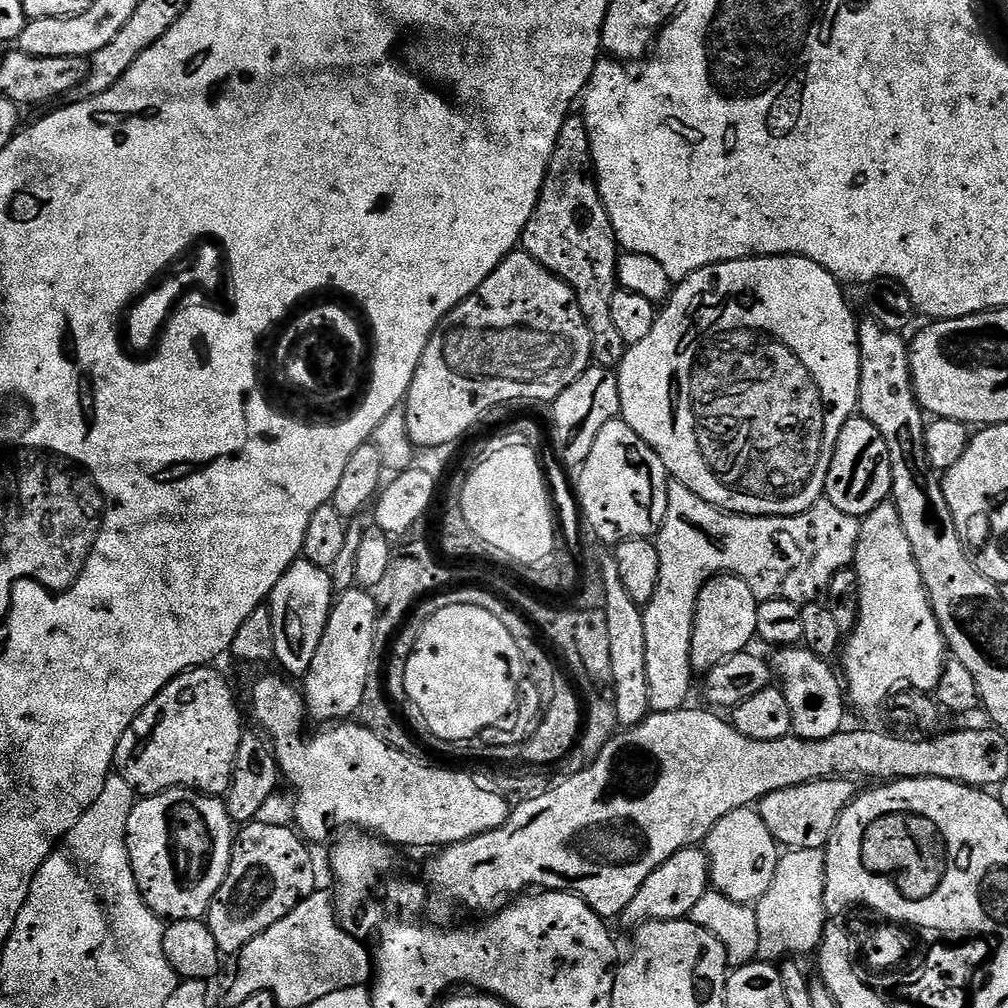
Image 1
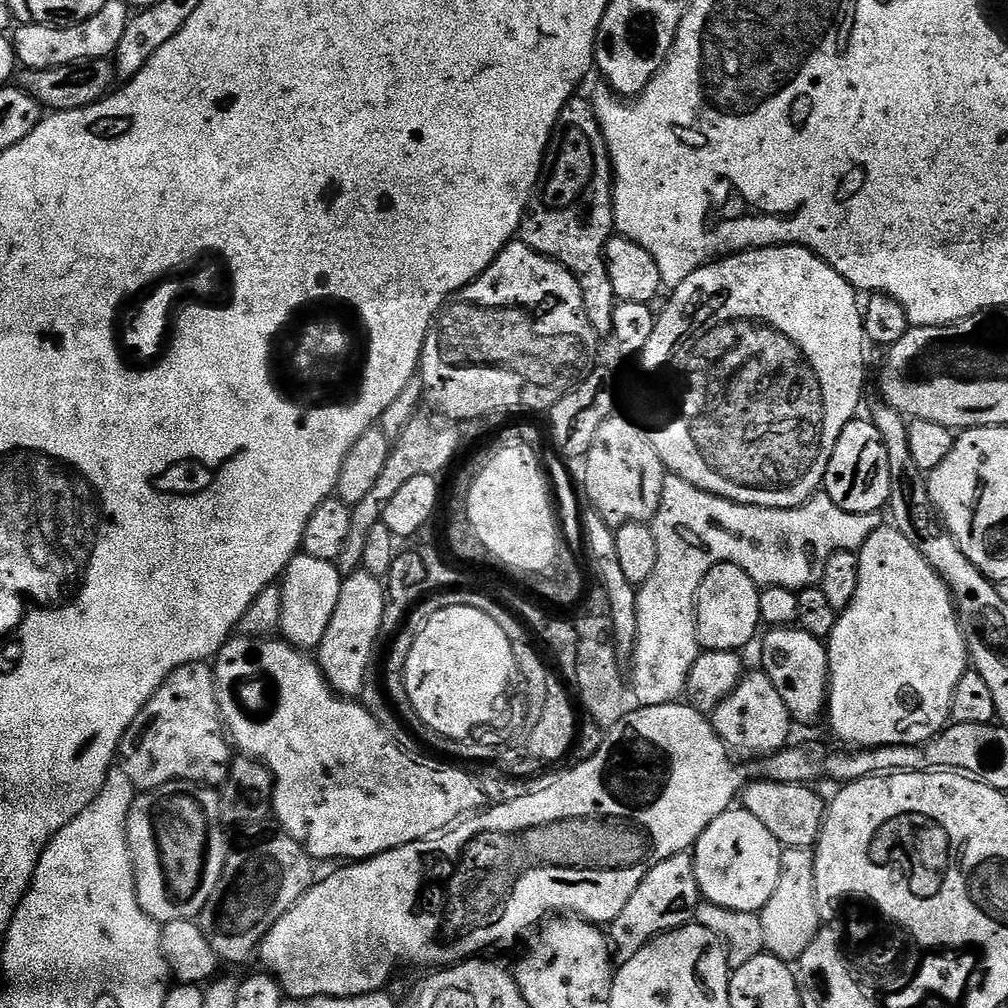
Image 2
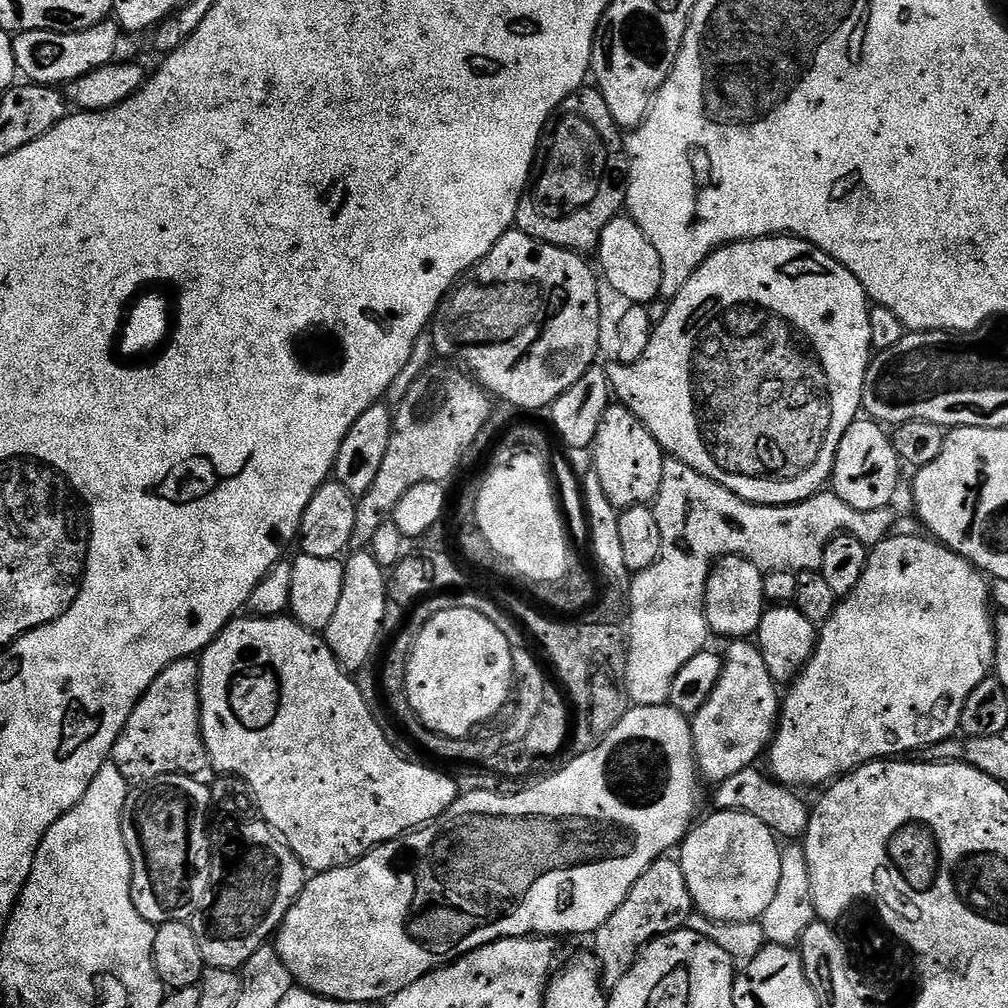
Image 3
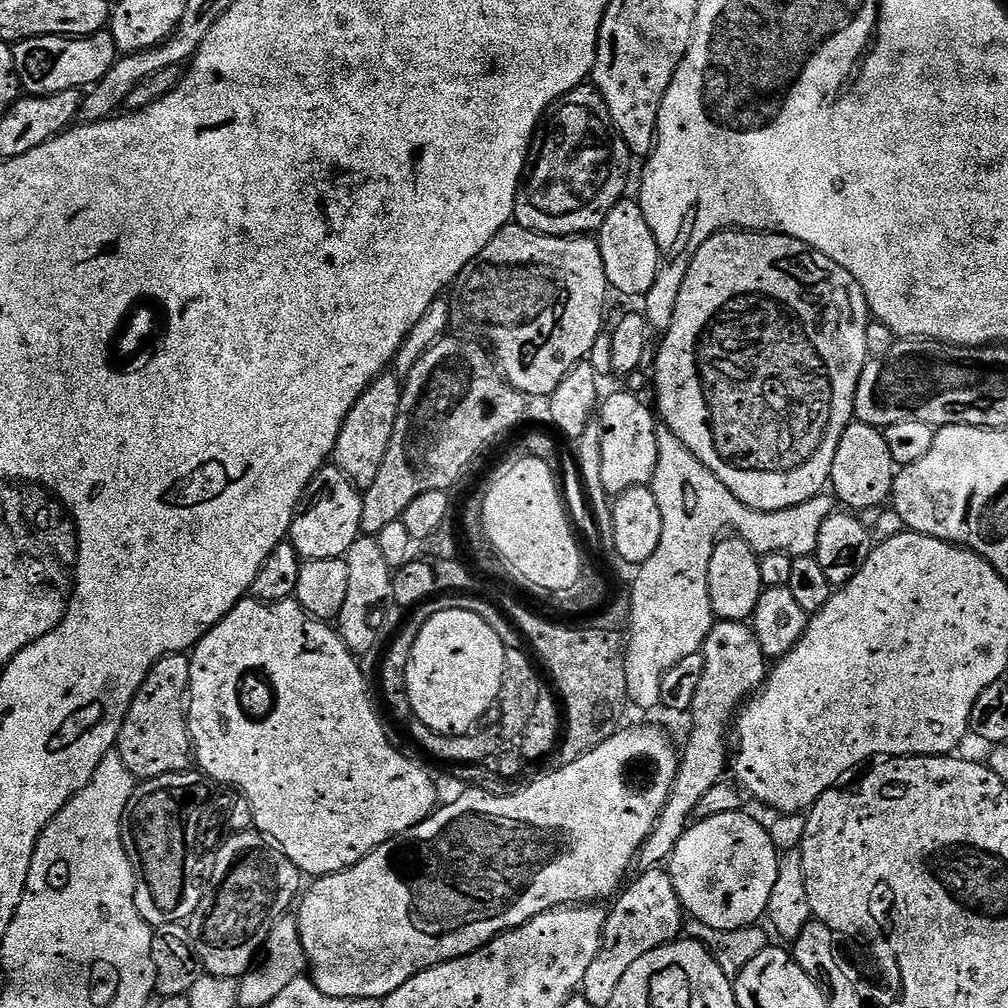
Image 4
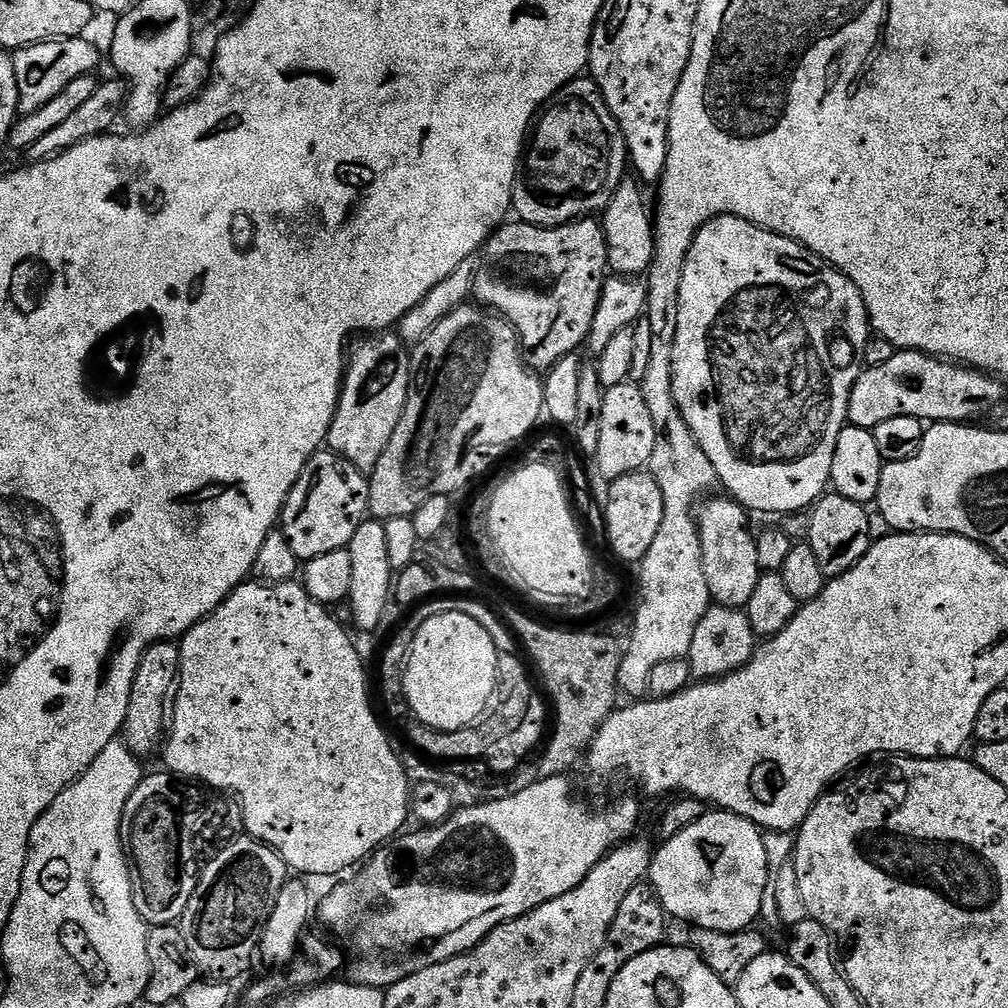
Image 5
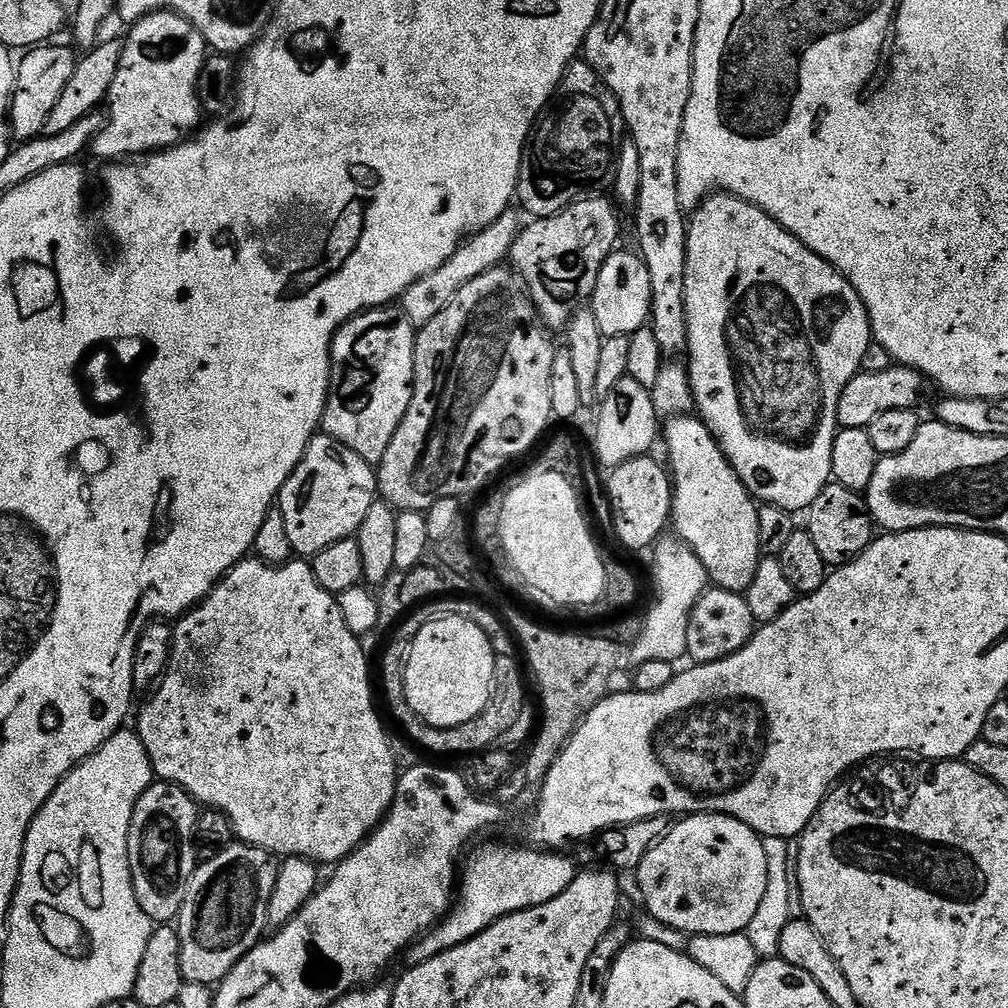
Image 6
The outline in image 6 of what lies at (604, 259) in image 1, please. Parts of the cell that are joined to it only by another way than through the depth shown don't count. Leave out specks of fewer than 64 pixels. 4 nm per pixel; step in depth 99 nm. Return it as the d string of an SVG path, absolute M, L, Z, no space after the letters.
M573 62L564 73L563 80L556 87L556 93L548 101L544 111L536 117L536 123L532 125L532 133L524 144L516 195L518 204L529 212L529 217L558 216L562 209L577 204L579 200L587 200L589 196L607 193L607 188L609 191L613 187L618 155L615 123L617 124L614 119L613 101L610 99L608 89L600 81L598 73L587 62Z

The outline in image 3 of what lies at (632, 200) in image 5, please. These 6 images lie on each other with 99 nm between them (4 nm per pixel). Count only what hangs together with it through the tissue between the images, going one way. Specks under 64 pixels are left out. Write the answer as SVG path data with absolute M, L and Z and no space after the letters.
M621 214L609 222L606 230L602 230L602 238L598 245L599 252L599 275L605 285L608 283L622 299L628 300L624 302L632 306L648 306L651 305L652 299L660 296L662 258L658 258L658 250L654 250L654 246L650 246L650 238L646 238L646 234L642 234L638 222L634 222L631 216Z

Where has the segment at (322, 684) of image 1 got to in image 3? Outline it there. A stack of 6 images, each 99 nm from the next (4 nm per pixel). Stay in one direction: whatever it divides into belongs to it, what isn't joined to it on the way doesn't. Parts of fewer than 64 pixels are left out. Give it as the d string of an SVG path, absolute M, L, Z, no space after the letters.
M353 551L343 561L343 566L342 598L338 602L338 610L334 610L334 618L330 618L330 626L323 630L322 639L341 668L355 674L369 667L368 659L380 640L380 631L390 609L388 582L385 568L372 557L371 551Z

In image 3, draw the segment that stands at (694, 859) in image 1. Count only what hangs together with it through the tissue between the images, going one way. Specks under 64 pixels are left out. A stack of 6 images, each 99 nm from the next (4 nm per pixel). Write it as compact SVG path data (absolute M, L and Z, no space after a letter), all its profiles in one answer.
M668 859L653 862L650 870L646 870L646 874L634 882L626 902L622 902L622 906L614 910L614 914L610 914L610 918L606 918L606 922L594 934L594 955L600 962L600 982L605 989L616 988L618 982L626 978L645 944L685 927L692 917L694 905L686 886L686 874L682 874L675 859Z

